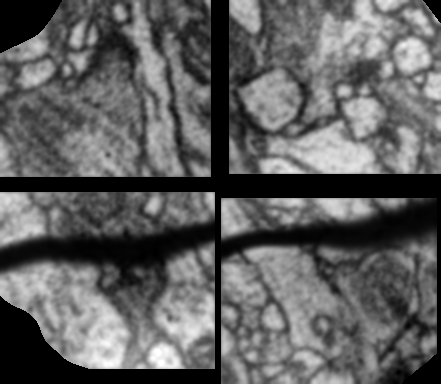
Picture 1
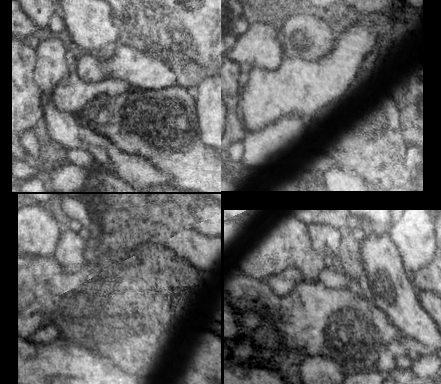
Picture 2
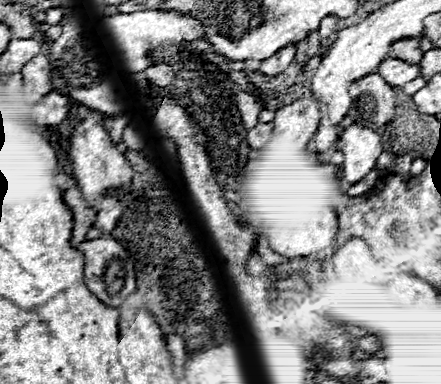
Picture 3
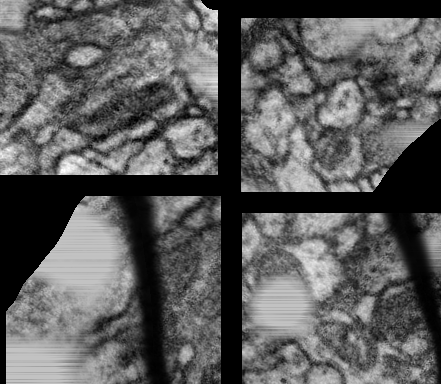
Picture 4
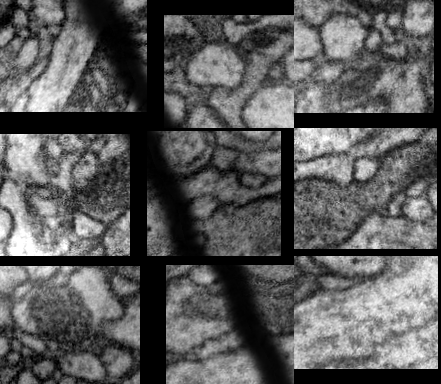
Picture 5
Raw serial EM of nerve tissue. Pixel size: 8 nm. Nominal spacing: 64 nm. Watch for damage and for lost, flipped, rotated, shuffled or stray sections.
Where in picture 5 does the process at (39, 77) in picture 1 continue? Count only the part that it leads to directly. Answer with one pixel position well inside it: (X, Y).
(417, 210)

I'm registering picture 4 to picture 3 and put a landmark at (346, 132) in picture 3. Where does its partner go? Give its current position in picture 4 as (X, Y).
(318, 123)

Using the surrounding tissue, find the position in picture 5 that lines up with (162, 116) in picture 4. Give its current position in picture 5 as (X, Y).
(353, 60)

